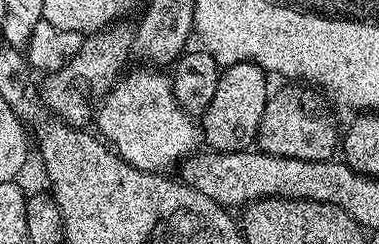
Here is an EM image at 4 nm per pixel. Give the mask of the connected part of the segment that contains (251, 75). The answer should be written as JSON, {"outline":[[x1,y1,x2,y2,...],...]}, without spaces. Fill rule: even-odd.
{"outline":[[240,61,226,65,221,70,219,87,211,98,211,107,201,114,199,128,204,144,215,153,240,153,256,142,259,119,263,119,263,107,271,96,270,78,254,61]]}

